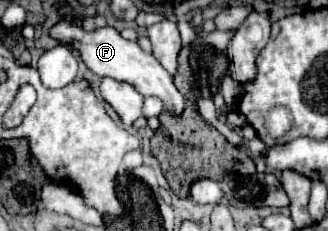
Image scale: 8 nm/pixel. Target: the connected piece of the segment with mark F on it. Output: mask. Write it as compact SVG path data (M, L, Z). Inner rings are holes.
M59 20L57 24L51 26L49 36L61 44L69 44L73 50L77 50L77 54L81 56L81 60L85 62L85 66L99 74L99 76L109 76L121 82L129 82L131 86L135 86L143 96L157 96L163 100L163 104L175 114L179 116L185 108L185 98L183 94L173 86L173 78L169 76L169 72L155 60L153 54L143 52L139 48L137 42L125 40L115 28L111 26L103 26L97 30L87 32L85 28L81 28L75 22L69 20Z

